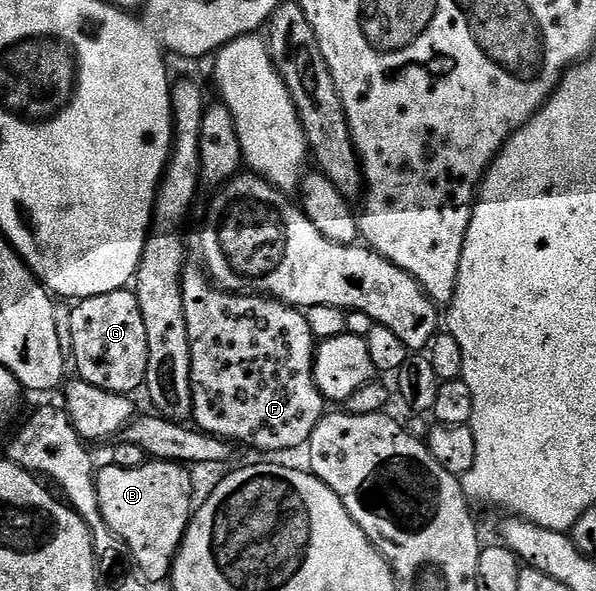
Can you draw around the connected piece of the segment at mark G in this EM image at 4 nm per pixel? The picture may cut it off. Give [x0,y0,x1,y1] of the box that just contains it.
[68,290,148,396]

